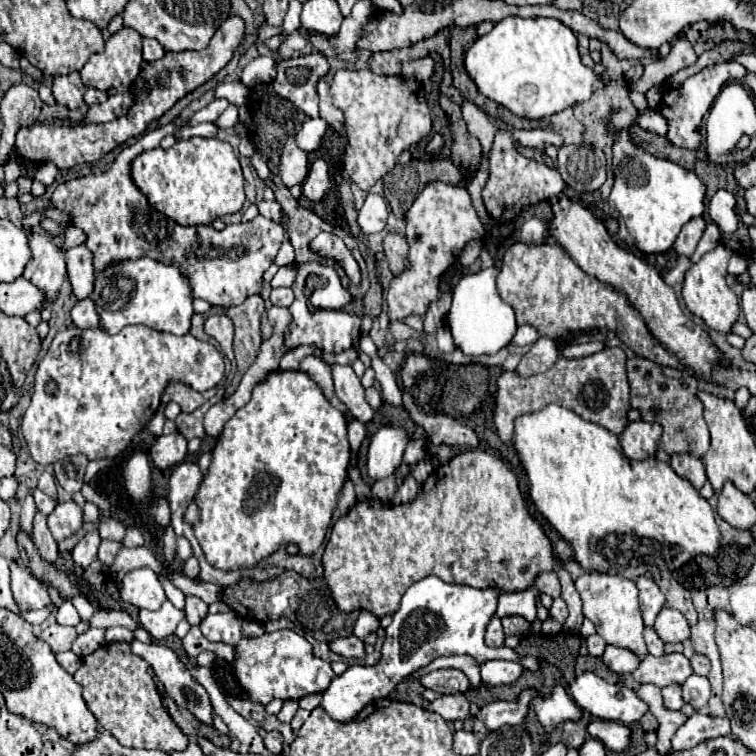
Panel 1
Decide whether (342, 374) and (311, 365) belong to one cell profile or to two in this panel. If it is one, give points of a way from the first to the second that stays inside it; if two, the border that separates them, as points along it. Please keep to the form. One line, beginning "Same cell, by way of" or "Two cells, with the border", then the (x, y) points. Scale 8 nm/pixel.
Two cells, with the border (330, 364), (335, 394), (348, 408), (348, 415)

